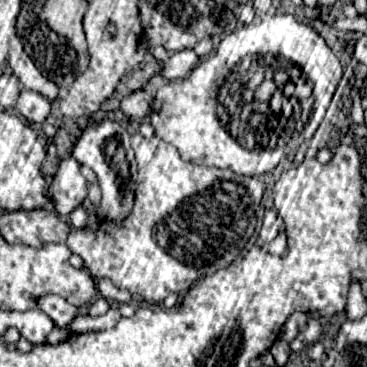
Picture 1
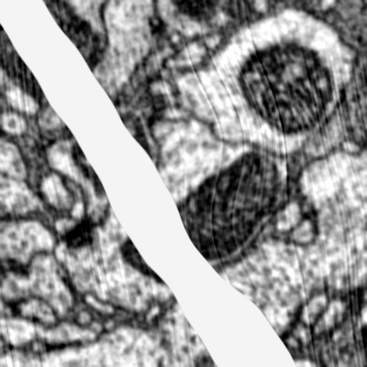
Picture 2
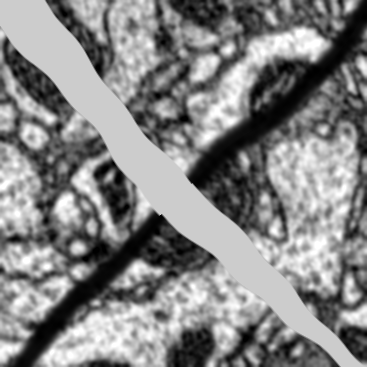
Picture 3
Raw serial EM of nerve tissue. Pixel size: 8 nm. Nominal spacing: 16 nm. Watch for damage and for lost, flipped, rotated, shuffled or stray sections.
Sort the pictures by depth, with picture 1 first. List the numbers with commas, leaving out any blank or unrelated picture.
1, 3, 2

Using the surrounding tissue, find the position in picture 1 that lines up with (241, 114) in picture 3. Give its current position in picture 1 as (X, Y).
(205, 102)

